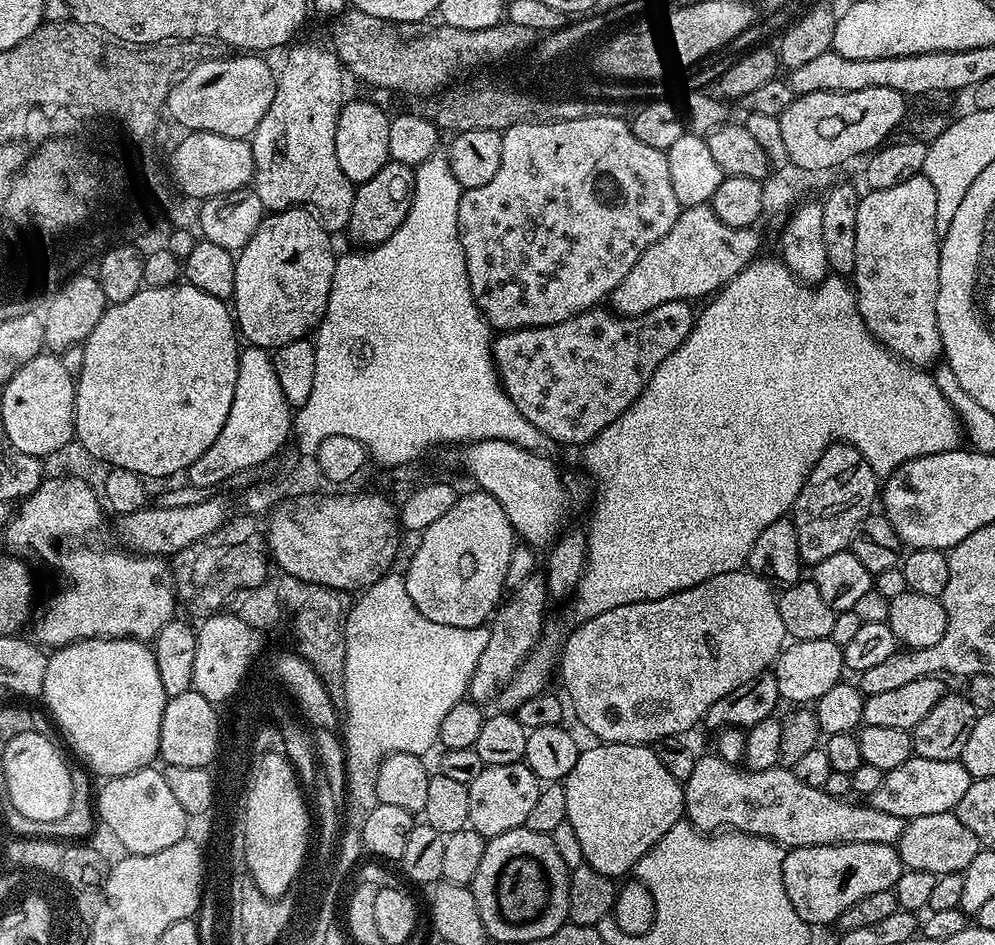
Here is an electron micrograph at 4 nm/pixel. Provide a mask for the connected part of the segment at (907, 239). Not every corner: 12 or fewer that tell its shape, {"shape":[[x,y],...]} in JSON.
{"shape":[[923,174],[857,206],[856,305],[879,344],[941,355],[938,198]]}

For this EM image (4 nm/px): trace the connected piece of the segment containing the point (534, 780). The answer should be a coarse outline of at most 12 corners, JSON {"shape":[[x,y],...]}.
{"shape":[[521,762],[467,785],[468,823],[491,838],[527,825],[542,782]]}

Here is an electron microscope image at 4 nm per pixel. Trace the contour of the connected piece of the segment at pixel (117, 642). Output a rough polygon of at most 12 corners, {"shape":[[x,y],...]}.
{"shape":[[122,636],[48,657],[42,700],[100,778],[157,759],[155,651]]}

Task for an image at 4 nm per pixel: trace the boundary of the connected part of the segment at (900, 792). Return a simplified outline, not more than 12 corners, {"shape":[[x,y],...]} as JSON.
{"shape":[[913,754],[870,803],[906,822],[953,811],[973,779],[959,760]]}

